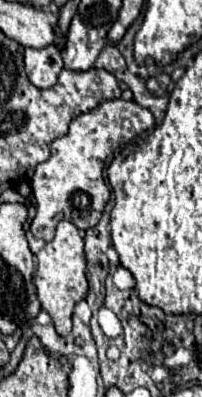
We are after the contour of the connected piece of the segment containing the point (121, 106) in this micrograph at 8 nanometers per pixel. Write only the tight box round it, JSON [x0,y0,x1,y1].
[30,99,154,241]

